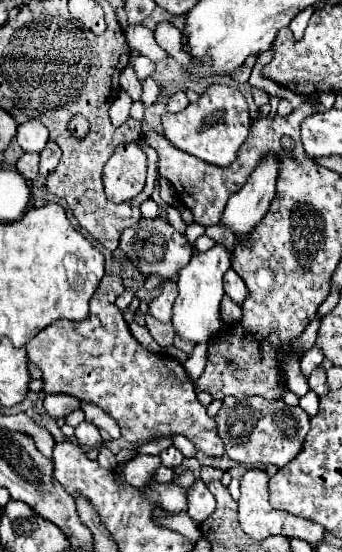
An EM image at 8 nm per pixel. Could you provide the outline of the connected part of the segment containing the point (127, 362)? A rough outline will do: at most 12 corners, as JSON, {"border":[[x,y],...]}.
{"border":[[105,276],[81,322],[27,346],[45,394],[111,414],[135,444],[221,438],[183,366],[145,350]]}

